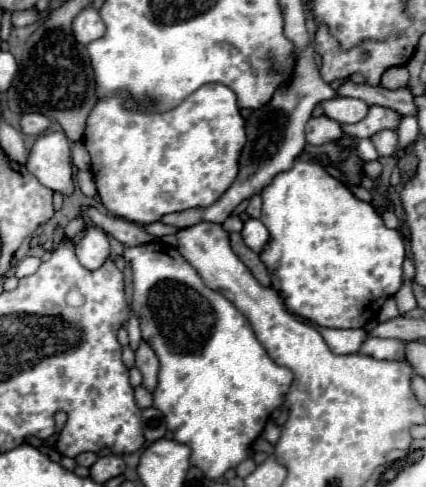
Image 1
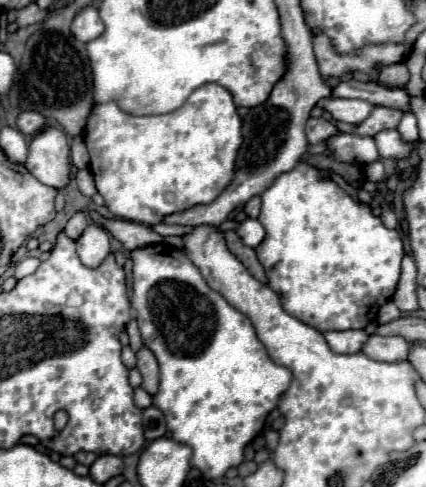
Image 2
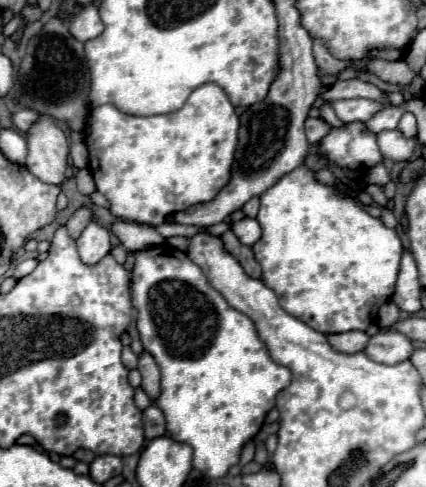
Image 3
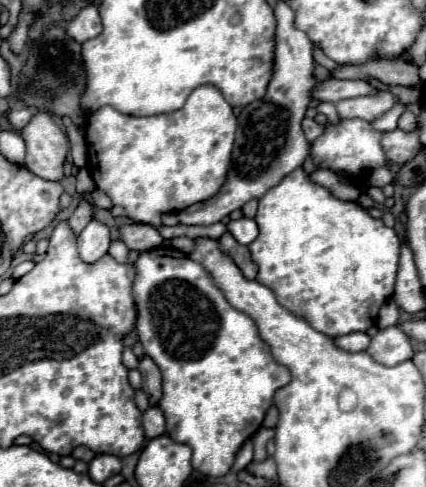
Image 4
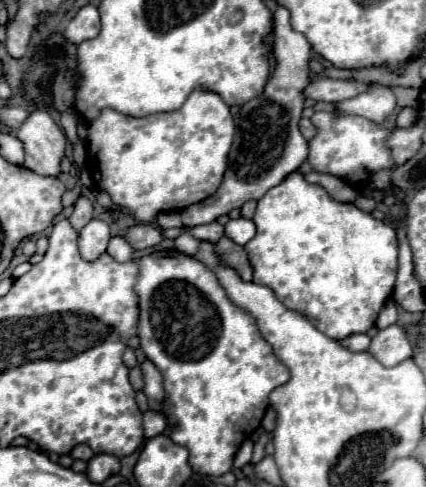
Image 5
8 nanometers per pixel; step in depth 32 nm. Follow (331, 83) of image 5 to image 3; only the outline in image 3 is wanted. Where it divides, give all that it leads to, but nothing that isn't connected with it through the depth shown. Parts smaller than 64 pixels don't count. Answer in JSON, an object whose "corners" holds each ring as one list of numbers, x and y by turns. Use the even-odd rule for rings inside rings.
{"corners":[[336,80,334,84,328,84,326,90,320,94,320,98,324,98,326,102,336,102,336,100,342,100,342,98,370,98,370,100,384,100,384,98,390,98,390,102,394,106,402,104,404,98,402,94,394,92,384,92,380,90,378,86,374,84,368,84,364,80]]}

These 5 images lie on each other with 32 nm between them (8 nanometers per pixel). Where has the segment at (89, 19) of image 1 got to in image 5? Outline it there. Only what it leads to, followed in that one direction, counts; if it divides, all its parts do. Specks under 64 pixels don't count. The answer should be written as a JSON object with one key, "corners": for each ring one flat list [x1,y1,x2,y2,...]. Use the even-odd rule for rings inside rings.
{"corners":[[92,4,82,6,76,16,70,20,70,24,64,30,64,38,72,40,72,44,80,44,84,40,96,38,100,32,100,16,98,8]]}

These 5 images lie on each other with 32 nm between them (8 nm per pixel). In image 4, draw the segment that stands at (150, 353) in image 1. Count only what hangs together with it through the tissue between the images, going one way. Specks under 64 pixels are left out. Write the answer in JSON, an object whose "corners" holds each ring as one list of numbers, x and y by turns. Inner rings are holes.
{"corners":[[146,356,146,358,140,360,138,370,142,372,142,378,144,378,144,386,142,386,142,390,148,394,148,398,150,398,150,406,158,406,160,396,162,396,162,376,160,376,158,366]]}

